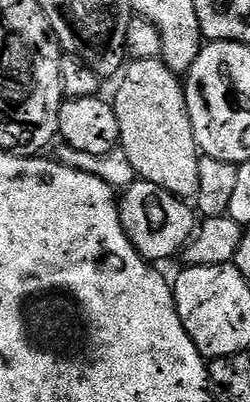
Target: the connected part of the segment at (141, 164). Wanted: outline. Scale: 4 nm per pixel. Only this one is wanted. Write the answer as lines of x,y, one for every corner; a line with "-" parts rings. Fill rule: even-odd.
158,58
133,60
124,69
120,80
121,85
111,96
111,103
115,118
119,118
119,146
123,154
127,154
131,166
135,166
138,178
163,186
163,190
183,201
192,201
199,190
202,155
197,151
195,130
191,130
182,77

